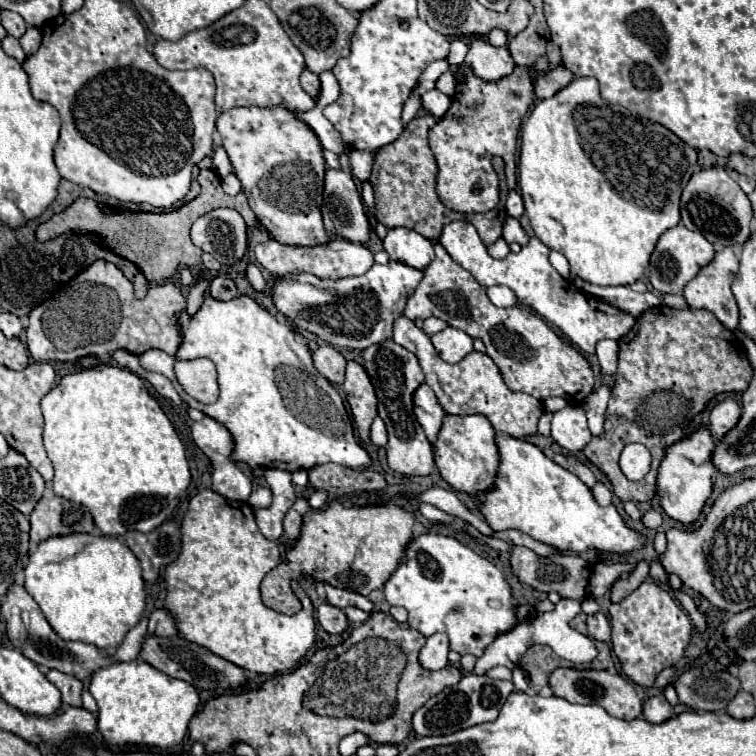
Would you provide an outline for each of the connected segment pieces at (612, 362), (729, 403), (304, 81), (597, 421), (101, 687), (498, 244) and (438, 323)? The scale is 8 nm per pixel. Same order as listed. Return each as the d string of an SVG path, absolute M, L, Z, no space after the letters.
M603 339L597 343L597 359L601 363L601 375L613 375L617 371L617 341Z
M733 399L719 401L711 409L711 435L715 439L723 439L723 435L727 435L731 427L735 427L739 417L741 417L741 409Z
M305 69L305 71L303 71L303 75L301 75L301 85L303 85L305 93L309 93L313 99L317 99L317 97L319 97L319 87L321 87L319 77L317 77L315 73L311 73L309 69Z
M601 383L599 389L595 389L583 403L583 409L587 413L587 421L589 421L589 431L593 435L601 435L603 433L603 423L605 423L605 411L607 411L607 401L609 401L609 393L611 387Z
M111 663L93 673L89 693L97 701L97 723L105 743L117 747L157 747L179 745L187 725L197 711L199 695L187 681L169 677L149 663Z
M501 237L501 239L497 239L493 245L489 245L487 251L489 251L491 257L495 257L495 259L503 259L503 257L509 253L509 245L507 245L505 239Z
M429 317L429 319L423 321L423 327L421 329L431 337L431 335L435 335L435 333L439 333L439 331L445 329L445 321L443 319L437 319L437 317Z

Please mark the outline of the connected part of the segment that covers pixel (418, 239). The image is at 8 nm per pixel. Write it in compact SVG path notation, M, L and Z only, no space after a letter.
M405 227L389 229L387 237L383 239L383 247L389 253L391 261L407 263L409 267L415 267L419 271L423 271L435 257L433 243Z

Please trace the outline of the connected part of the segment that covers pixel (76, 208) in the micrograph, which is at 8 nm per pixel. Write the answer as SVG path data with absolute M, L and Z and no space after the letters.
M201 169L197 179L201 185L201 193L193 201L185 203L181 209L169 211L169 213L143 213L143 211L133 213L127 209L99 207L97 199L81 197L67 211L53 215L51 221L39 225L35 231L35 239L45 243L45 241L51 241L51 239L67 233L67 231L95 235L105 249L135 263L149 283L163 283L163 281L171 279L179 267L201 265L201 249L195 247L189 239L189 229L201 215L205 215L217 207L231 207L241 213L241 217L247 221L249 227L257 225L255 213L247 205L247 197L243 193L239 193L235 197L227 195L221 187L221 179L217 177L217 173L213 169Z

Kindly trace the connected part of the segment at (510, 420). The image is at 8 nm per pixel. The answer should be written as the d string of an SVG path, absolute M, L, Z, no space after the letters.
M399 317L393 329L393 341L411 351L425 373L425 383L435 391L439 405L449 415L485 415L497 433L511 437L529 437L537 433L537 421L543 415L543 403L527 393L507 389L497 365L485 353L469 353L461 363L449 365L439 359L431 339L409 319Z

